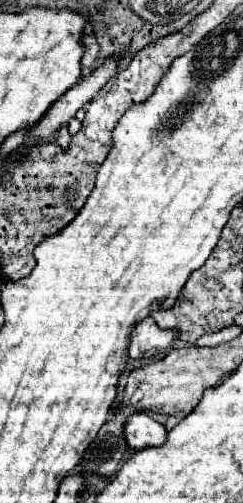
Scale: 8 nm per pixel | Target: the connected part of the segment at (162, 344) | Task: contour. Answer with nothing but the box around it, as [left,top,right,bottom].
[129,317,181,359]

